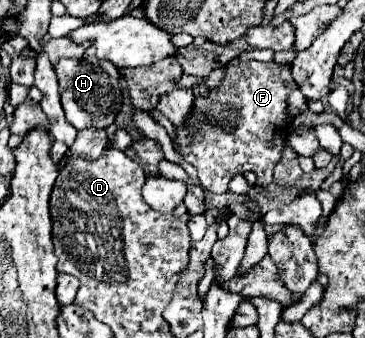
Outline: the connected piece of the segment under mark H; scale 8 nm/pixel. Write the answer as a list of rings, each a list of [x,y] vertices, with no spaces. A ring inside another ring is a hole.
[[[62,59],[56,67],[56,75],[60,79],[60,95],[62,95],[62,107],[66,113],[66,121],[74,125],[78,131],[96,127],[104,129],[108,127],[116,113],[120,111],[120,95],[122,87],[118,81],[118,69],[110,65],[108,61],[88,61],[88,59]]]

